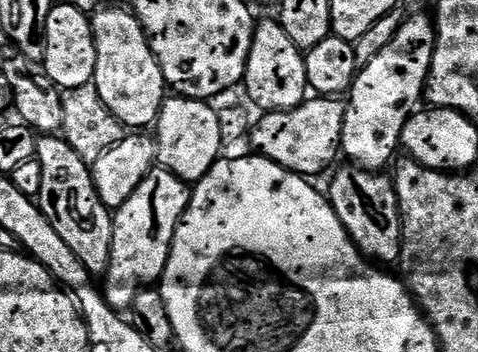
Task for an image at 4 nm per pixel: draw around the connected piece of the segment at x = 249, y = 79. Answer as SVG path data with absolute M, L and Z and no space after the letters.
M270 18L270 20L259 19L254 25L254 37L252 38L252 50L248 54L248 62L246 63L246 78L244 81L244 89L250 95L250 100L255 104L256 107L262 108L263 113L267 112L287 112L292 110L296 106L300 106L303 100L307 99L308 96L308 85L306 82L306 57L304 55L303 49L296 46L296 42L292 42L292 38L288 38L288 34L284 34L284 26L278 23L277 19Z

